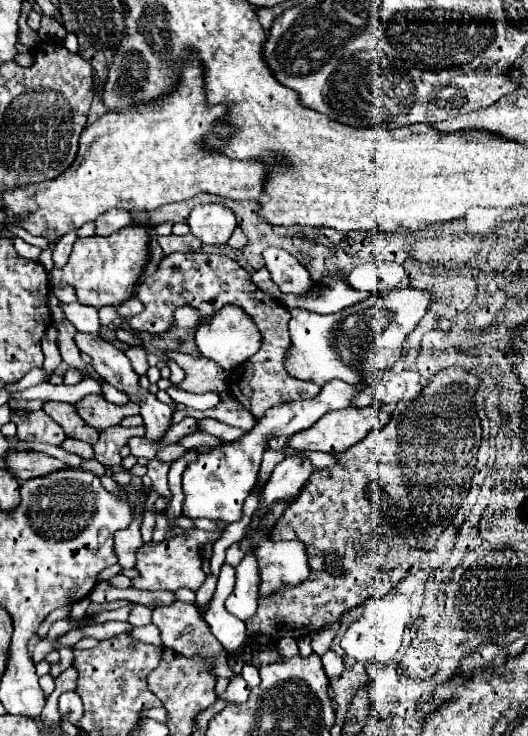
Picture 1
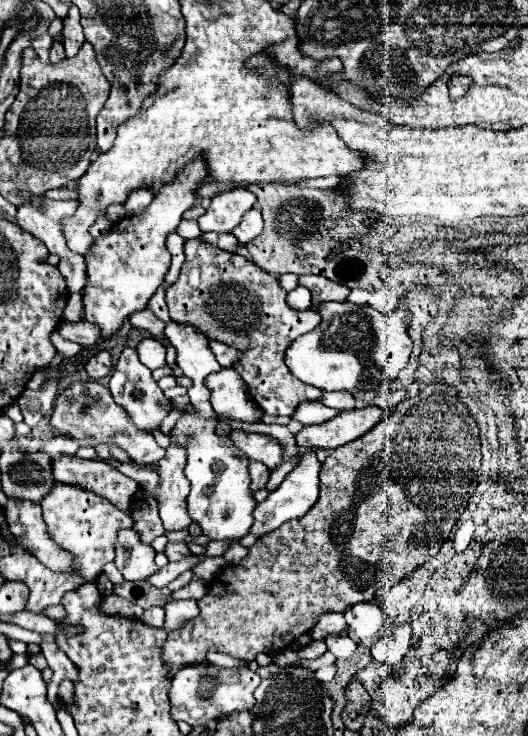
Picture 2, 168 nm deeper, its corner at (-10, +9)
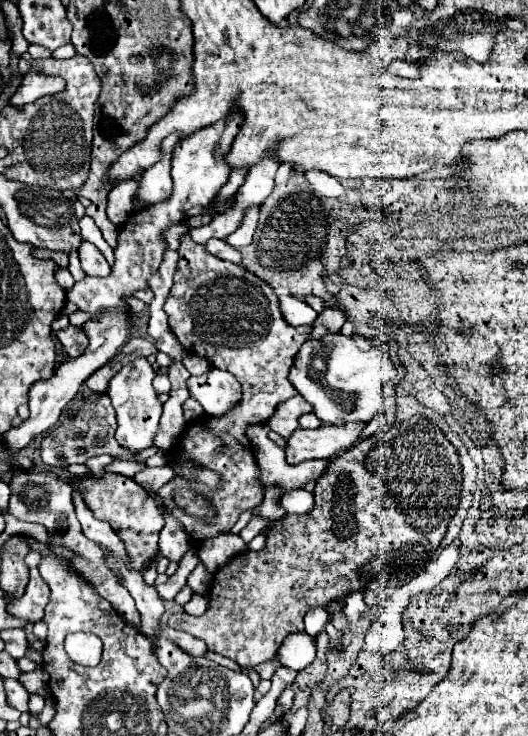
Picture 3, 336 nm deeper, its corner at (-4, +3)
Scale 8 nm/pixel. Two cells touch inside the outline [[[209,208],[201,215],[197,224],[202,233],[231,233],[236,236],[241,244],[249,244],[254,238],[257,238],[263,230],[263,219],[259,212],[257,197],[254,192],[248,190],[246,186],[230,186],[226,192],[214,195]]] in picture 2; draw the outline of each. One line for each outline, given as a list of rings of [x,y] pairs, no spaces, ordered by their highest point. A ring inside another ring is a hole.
[[[230,186],[226,192],[214,195],[209,208],[197,224],[202,233],[231,233],[242,217],[256,206],[257,197],[246,186]]]
[[[255,206],[246,213],[238,226],[232,230],[231,234],[236,236],[241,244],[249,244],[254,238],[257,238],[263,230],[263,219],[258,206]]]

